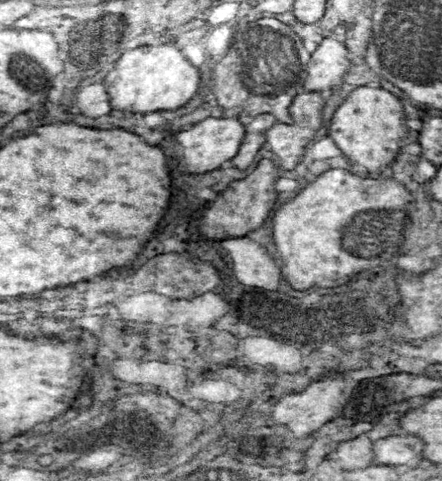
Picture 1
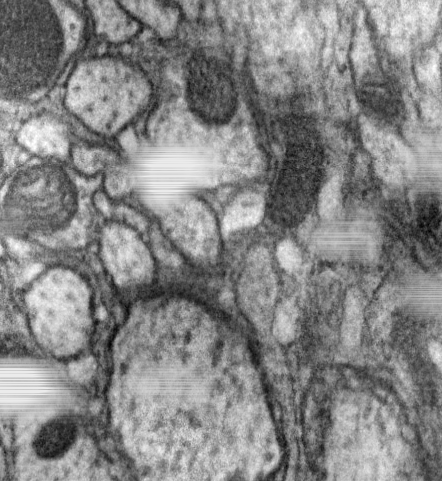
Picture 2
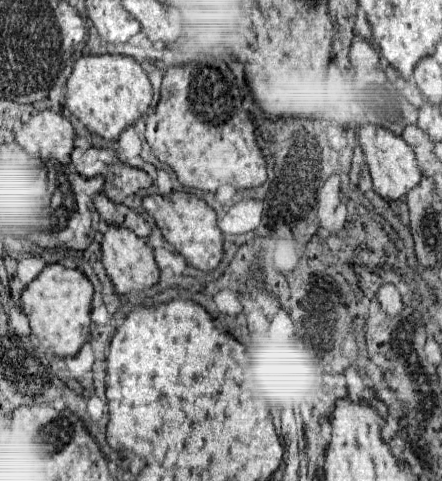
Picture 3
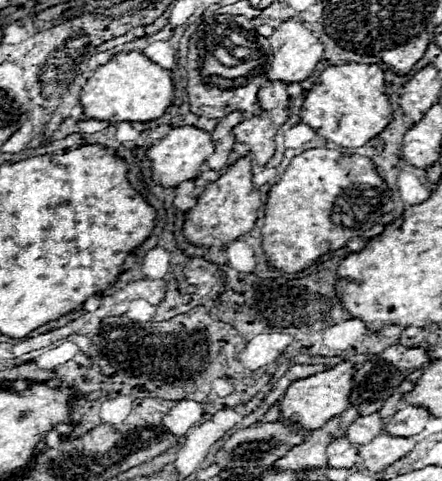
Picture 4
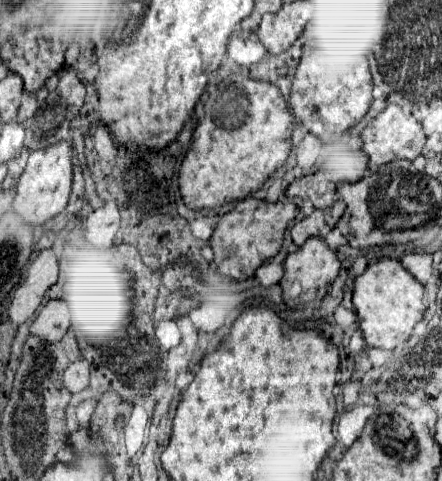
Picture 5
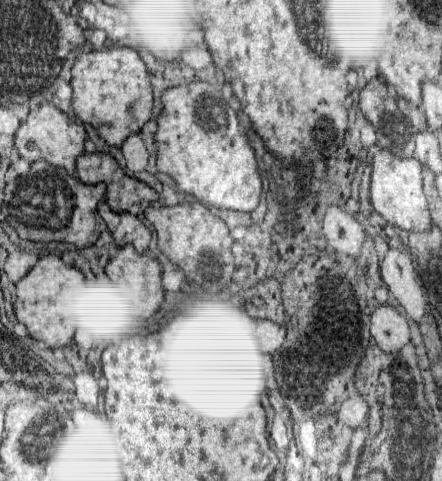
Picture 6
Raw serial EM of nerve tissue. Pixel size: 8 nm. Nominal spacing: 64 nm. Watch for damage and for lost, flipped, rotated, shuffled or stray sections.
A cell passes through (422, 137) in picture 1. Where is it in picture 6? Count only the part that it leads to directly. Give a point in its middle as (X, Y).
(116, 23)

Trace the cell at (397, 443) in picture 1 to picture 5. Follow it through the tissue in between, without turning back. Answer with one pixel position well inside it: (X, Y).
(7, 93)

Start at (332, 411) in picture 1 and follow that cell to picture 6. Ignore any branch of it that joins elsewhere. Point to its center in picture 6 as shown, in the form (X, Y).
(396, 183)

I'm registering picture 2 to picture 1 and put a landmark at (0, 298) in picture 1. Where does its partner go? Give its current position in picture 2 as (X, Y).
(283, 460)

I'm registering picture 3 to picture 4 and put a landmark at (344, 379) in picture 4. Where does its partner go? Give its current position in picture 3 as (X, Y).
(379, 144)

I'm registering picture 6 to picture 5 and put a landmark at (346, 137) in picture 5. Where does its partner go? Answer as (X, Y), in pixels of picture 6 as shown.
(95, 137)

